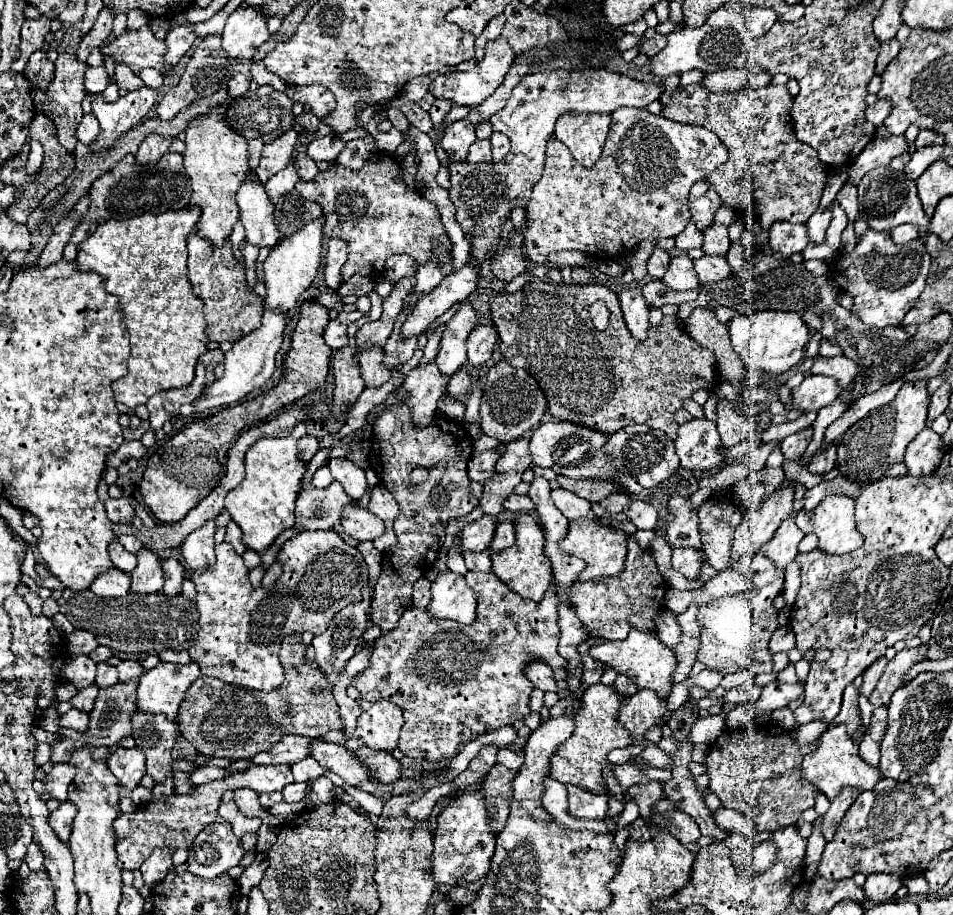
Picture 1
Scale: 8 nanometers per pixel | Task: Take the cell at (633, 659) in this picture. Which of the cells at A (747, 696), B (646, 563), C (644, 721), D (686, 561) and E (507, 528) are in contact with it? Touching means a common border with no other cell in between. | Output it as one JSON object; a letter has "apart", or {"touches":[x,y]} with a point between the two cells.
{"A":"apart","B":{"touches":[628,635]},"C":{"touches":[652,690]},"D":"apart","E":"apart"}

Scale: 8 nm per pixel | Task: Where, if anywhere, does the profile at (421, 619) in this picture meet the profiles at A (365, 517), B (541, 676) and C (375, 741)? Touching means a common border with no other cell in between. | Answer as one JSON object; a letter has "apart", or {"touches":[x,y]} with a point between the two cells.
{"A":"apart","B":{"touches":[528,663]},"C":{"touches":[394,704]}}

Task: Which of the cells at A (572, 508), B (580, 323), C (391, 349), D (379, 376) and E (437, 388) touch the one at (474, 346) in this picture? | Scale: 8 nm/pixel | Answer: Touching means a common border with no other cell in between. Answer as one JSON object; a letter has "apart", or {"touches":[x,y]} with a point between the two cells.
{"A":"apart","B":{"touches":[496,329]},"C":"apart","D":"apart","E":"apart"}

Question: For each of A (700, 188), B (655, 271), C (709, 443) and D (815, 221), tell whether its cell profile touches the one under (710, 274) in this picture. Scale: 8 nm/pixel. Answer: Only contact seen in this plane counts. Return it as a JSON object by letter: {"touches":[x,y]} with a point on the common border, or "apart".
{"A":"apart","B":"apart","C":"apart","D":"apart"}

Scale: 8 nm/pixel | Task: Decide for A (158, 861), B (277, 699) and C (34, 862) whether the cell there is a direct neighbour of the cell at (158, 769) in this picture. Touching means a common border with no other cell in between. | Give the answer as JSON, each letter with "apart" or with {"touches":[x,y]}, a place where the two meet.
{"A":"apart","B":{"touches":[178,727]},"C":"apart"}

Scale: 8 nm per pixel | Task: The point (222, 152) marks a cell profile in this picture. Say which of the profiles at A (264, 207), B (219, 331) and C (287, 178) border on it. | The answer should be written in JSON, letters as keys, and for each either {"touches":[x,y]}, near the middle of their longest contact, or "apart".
{"A":{"touches":[237,194]},"B":{"touches":[207,239]},"C":"apart"}

